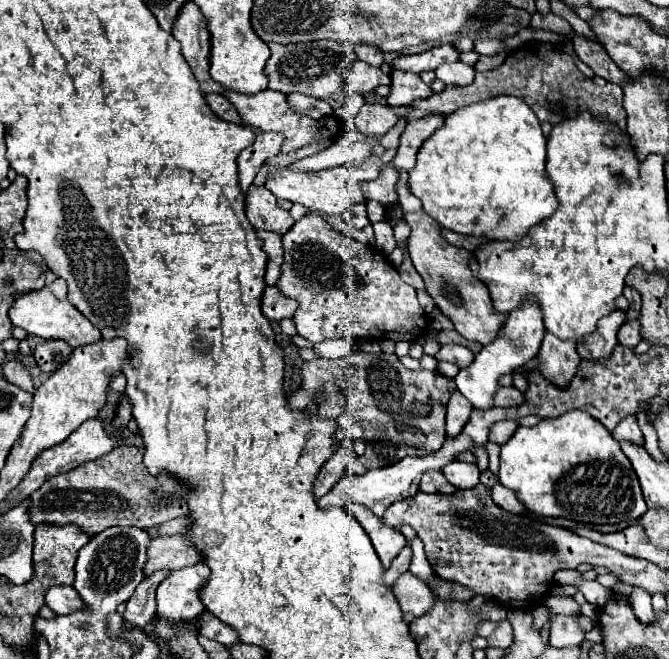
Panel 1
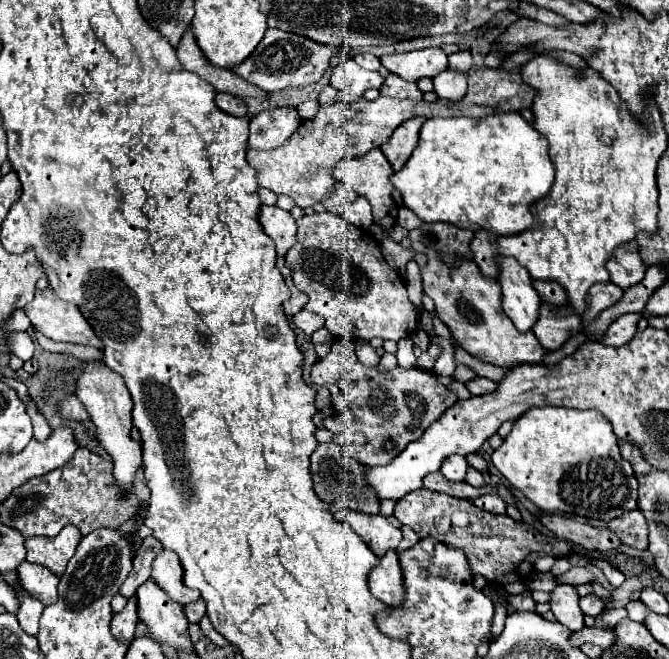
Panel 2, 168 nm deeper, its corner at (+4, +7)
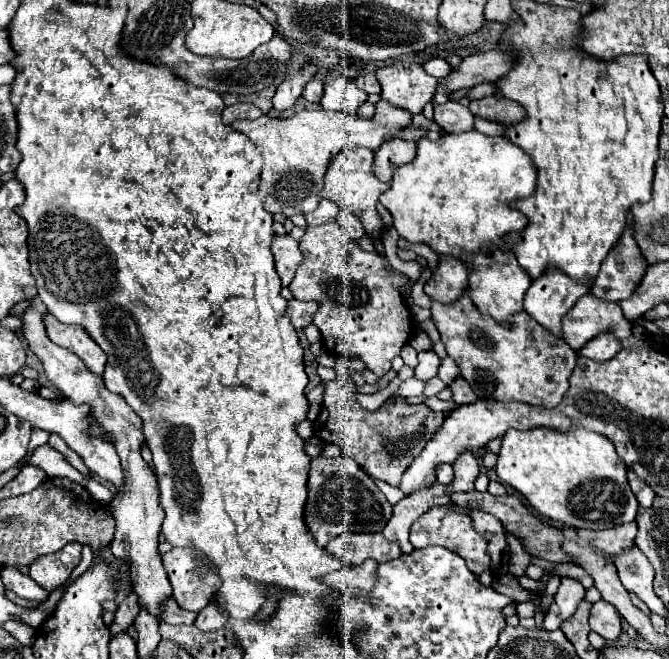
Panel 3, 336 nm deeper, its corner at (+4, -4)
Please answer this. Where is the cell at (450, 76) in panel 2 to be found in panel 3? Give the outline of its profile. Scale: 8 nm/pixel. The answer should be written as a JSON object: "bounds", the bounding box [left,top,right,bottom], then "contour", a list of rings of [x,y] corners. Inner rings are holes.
{"bounds":[435,102,473,134],"contour":[[[445,102],[435,106],[435,122],[447,134],[459,134],[473,130],[473,114],[459,102]]]}

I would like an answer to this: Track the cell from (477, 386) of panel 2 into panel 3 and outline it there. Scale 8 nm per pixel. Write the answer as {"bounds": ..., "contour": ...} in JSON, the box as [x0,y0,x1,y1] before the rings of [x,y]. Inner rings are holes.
{"bounds":[449,376,477,406],"contour":[[[457,376],[457,378],[449,384],[449,388],[451,388],[451,392],[453,392],[453,402],[455,402],[457,406],[461,406],[461,404],[471,404],[471,402],[477,400],[477,396],[473,394],[471,386],[467,384],[467,380],[463,380],[463,376]]]}

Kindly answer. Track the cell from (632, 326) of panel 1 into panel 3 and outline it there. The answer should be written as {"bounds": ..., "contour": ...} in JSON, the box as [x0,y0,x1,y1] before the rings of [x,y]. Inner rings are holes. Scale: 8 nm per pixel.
{"bounds":[577,334,619,360],"contour":[[[599,334],[593,340],[589,340],[581,350],[577,350],[577,356],[591,358],[591,360],[611,360],[619,352],[619,340],[611,334]]]}

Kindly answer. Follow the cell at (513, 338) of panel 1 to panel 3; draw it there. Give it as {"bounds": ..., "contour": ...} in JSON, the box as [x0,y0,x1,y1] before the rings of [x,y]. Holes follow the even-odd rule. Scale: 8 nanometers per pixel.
{"bounds":[381,130,535,324],"contour":[[[477,130],[463,134],[447,134],[437,142],[421,138],[417,142],[417,156],[409,164],[397,168],[391,188],[381,194],[381,204],[391,212],[393,226],[407,242],[423,242],[439,256],[459,258],[467,262],[467,294],[481,314],[489,314],[501,324],[507,316],[523,310],[523,296],[531,284],[527,272],[519,266],[513,250],[503,241],[509,232],[521,232],[527,217],[511,208],[511,200],[529,198],[535,192],[535,166],[531,158],[511,144],[505,136],[485,136]]]}

